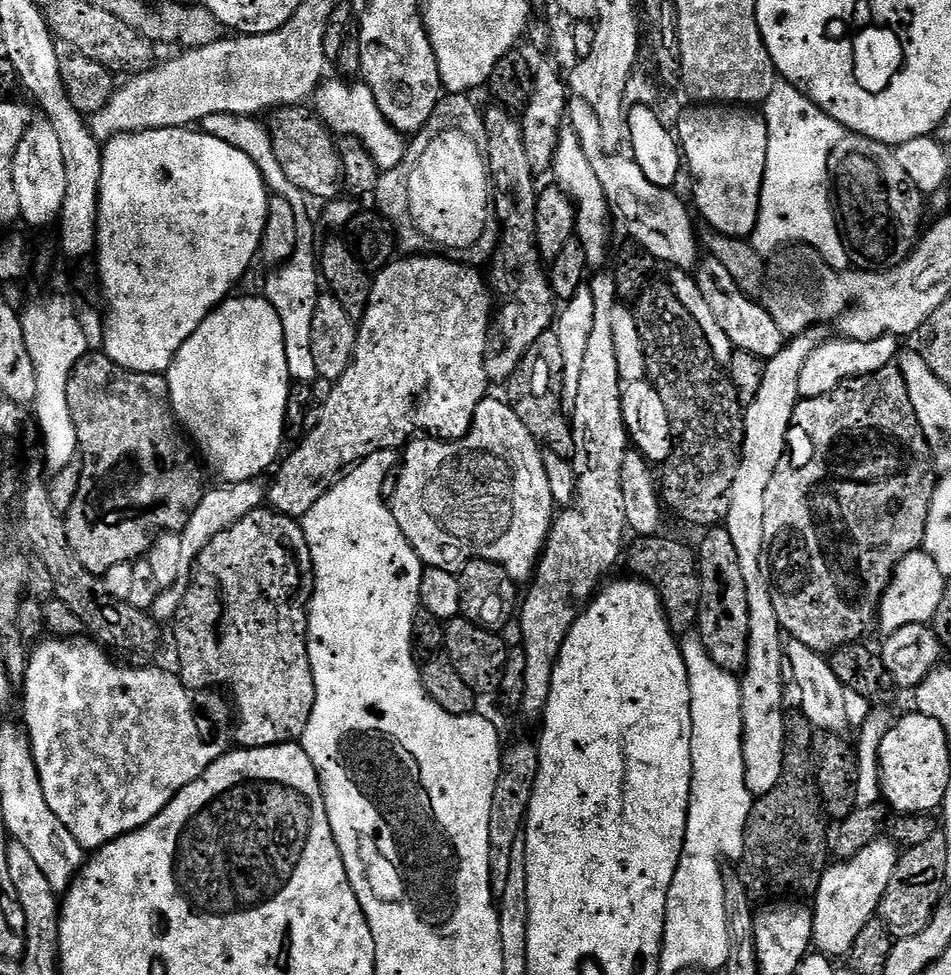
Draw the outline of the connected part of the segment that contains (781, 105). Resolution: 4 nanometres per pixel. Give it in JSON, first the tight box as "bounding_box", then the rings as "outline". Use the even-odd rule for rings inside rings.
{"bounding_box":[750,78,850,269],"outline":[[[783,78],[777,79],[774,90],[770,90],[770,98],[764,100],[762,115],[768,127],[768,149],[766,174],[760,187],[760,213],[756,229],[752,231],[750,237],[752,249],[759,256],[768,258],[788,245],[807,246],[819,252],[831,268],[847,269],[850,264],[848,246],[844,243],[838,216],[834,211],[828,166],[830,154],[836,143],[846,134],[846,129],[833,116],[824,113],[807,94],[800,92]]]}

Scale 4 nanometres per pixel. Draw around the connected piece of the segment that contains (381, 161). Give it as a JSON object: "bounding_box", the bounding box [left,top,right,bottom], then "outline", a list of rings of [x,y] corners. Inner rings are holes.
{"bounding_box":[314,78,405,173],"outline":[[[344,78],[325,79],[314,93],[316,100],[315,115],[330,133],[337,137],[356,136],[374,158],[381,173],[390,171],[404,161],[405,137],[378,110],[378,102],[368,85],[363,82],[349,82]],[[357,83],[357,84],[354,84]]]}

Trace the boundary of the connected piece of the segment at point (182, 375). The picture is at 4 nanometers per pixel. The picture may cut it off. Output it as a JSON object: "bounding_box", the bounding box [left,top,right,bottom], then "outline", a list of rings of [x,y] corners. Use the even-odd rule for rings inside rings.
{"bounding_box":[166,295,294,484],"outline":[[[233,295],[218,305],[198,326],[198,330],[182,342],[178,354],[172,357],[166,379],[168,398],[177,421],[188,427],[189,437],[196,436],[197,446],[204,451],[209,466],[216,468],[223,483],[237,484],[242,480],[255,479],[258,472],[267,473],[277,463],[281,455],[280,443],[286,440],[288,389],[294,381],[286,366],[282,324],[278,322],[274,306],[270,306],[263,295]]]}

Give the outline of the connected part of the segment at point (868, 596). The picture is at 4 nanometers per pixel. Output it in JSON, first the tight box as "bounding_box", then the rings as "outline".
{"bounding_box":[762,366,932,654],"outline":[[[889,366],[869,376],[853,376],[850,380],[843,380],[837,388],[830,390],[826,394],[810,396],[801,399],[799,403],[797,403],[794,414],[792,415],[792,427],[788,429],[786,451],[784,455],[781,456],[780,461],[776,463],[776,469],[772,472],[770,482],[766,486],[766,502],[764,503],[764,551],[762,553],[763,559],[766,561],[766,583],[770,590],[770,602],[774,602],[774,614],[778,614],[778,622],[780,623],[781,629],[783,629],[791,639],[802,642],[802,646],[810,646],[810,650],[821,654],[831,654],[842,646],[855,644],[865,639],[864,635],[866,635],[871,628],[874,628],[874,625],[877,623],[880,600],[884,596],[884,591],[888,588],[888,584],[892,581],[892,576],[896,572],[896,567],[900,565],[902,558],[906,558],[906,554],[921,551],[924,543],[924,535],[926,534],[928,507],[932,501],[932,488],[930,487],[930,480],[928,484],[928,472],[930,473],[928,444],[924,441],[922,426],[918,422],[918,414],[914,414],[914,406],[910,403],[910,390],[906,390],[906,378],[902,378],[899,367]]]}

